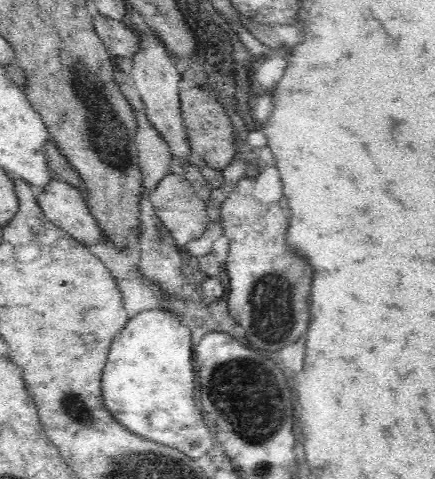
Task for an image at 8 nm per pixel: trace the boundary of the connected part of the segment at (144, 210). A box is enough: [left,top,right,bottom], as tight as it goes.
[138,186,187,295]

